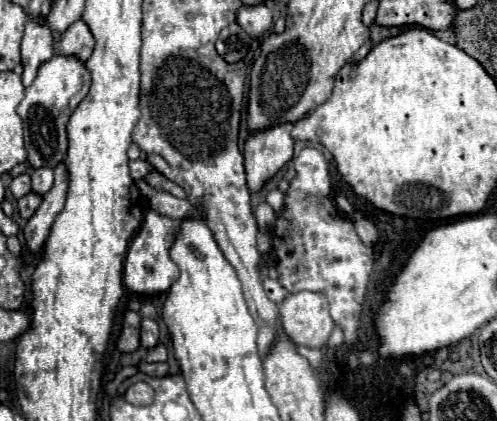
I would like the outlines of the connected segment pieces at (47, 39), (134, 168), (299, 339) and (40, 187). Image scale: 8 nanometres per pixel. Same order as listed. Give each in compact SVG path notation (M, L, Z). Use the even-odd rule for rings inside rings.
M28 17L26 21L26 31L22 37L22 83L28 87L36 73L38 67L48 61L54 55L54 35L52 29L46 21L46 17Z
M136 159L136 161L130 161L130 177L134 181L140 181L144 179L144 175L152 169L152 165L148 161L142 161L142 159Z
M290 293L280 305L280 317L284 319L286 335L296 345L324 347L334 329L328 299L322 293Z
M32 169L32 191L38 195L44 195L50 191L54 183L54 171L52 169Z

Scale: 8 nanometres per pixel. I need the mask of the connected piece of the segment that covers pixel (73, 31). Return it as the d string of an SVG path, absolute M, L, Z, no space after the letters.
M78 19L74 21L62 35L58 41L58 51L64 55L76 55L78 59L86 61L92 55L94 49L94 37L88 29L88 25Z

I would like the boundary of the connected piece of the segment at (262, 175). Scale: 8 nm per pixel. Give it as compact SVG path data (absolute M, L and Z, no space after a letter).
M284 123L248 137L244 147L244 167L248 189L252 193L260 191L292 159L294 141L290 131L292 125Z

